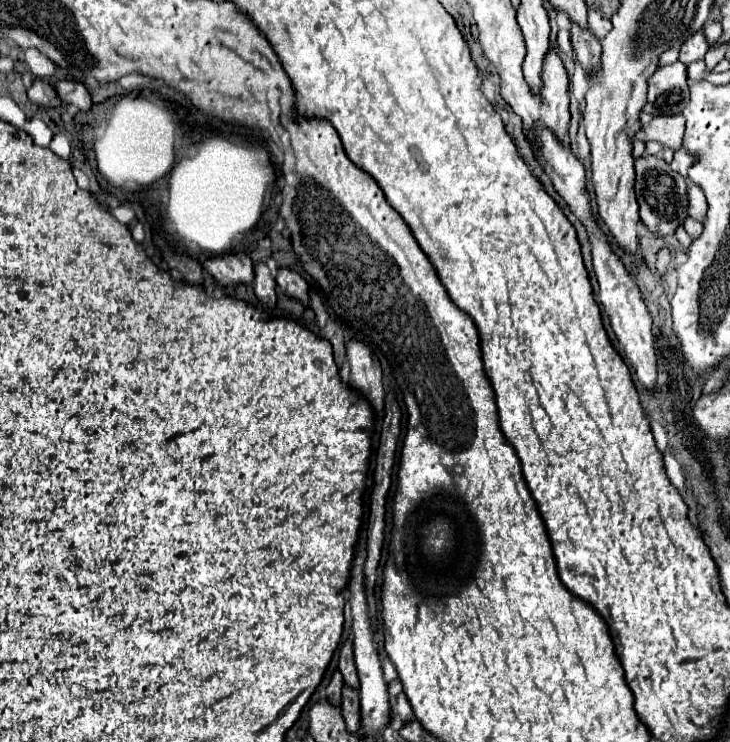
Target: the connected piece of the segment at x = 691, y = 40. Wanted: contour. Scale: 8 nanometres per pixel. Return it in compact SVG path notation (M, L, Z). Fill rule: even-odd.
M702 31L694 33L692 37L688 37L684 41L684 45L680 47L680 61L684 65L690 65L692 61L698 61L698 59L704 59L708 51L708 43L706 43L706 37Z

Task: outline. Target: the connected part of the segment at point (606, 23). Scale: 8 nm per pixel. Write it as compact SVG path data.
M590 9L590 13L588 13L588 21L590 21L590 31L594 33L596 39L600 39L610 29L610 19L600 17L600 13L594 9Z

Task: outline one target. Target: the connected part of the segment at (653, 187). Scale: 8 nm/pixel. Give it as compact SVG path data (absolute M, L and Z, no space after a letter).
M642 155L634 163L636 167L636 199L640 205L640 219L642 223L658 235L672 235L678 225L684 223L688 215L688 197L686 197L686 181L682 175L670 169L664 159L654 155Z

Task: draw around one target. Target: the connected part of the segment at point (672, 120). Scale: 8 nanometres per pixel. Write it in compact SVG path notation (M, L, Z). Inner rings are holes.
M682 115L658 116L654 116L650 123L646 123L633 139L658 141L664 147L678 151L682 145L682 135L684 135L684 117Z

